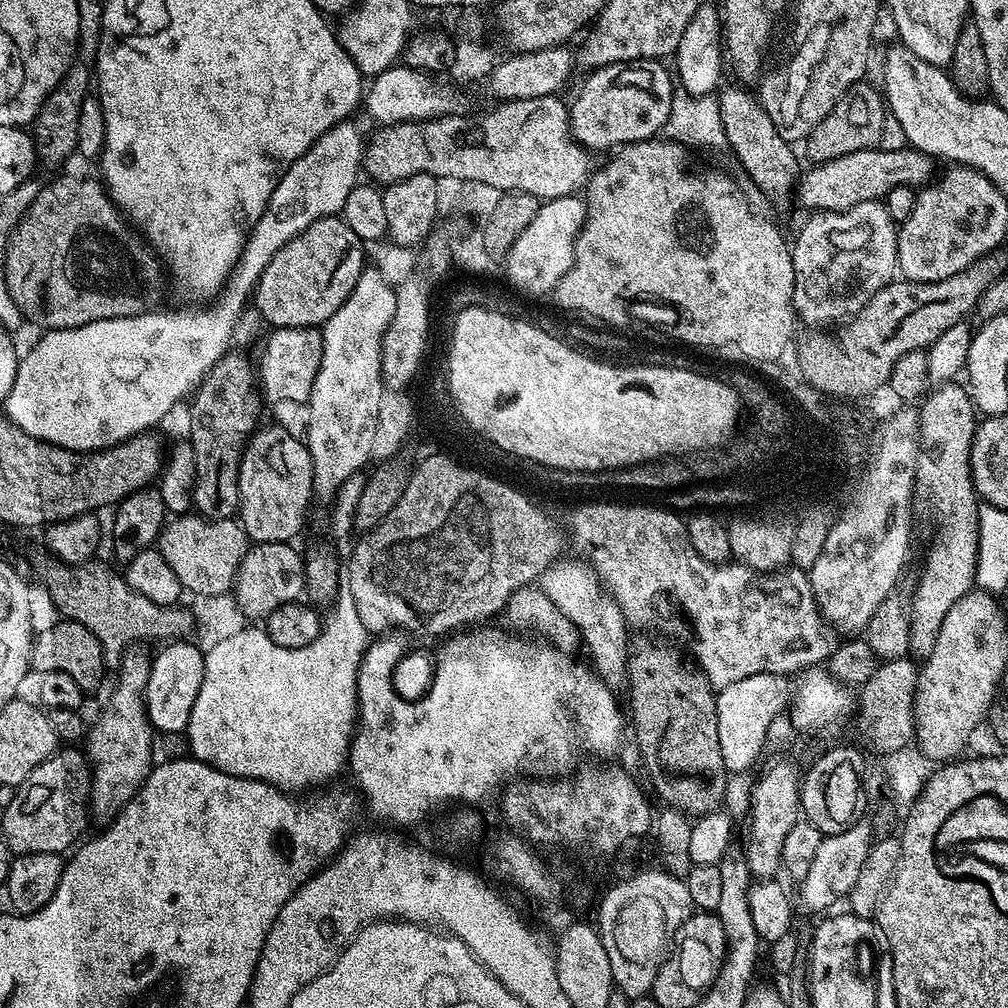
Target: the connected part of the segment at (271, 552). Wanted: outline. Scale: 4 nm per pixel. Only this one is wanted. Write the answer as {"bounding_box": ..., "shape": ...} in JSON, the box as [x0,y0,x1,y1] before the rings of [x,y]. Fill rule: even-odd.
{"bounding_box":[234,544,305,618],"shape":[[[252,544],[240,563],[234,595],[245,617],[266,618],[287,604],[295,604],[305,595],[305,557],[286,544]]]}

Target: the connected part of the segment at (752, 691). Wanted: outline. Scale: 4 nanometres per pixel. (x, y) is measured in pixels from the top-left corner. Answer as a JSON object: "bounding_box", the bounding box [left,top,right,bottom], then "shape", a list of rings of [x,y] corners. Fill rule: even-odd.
{"bounding_box":[716,672,789,773],"shape":[[[767,672],[750,674],[750,678],[742,678],[742,682],[730,682],[730,686],[719,689],[716,698],[718,746],[722,746],[722,762],[729,773],[749,771],[760,751],[766,748],[770,722],[785,711],[788,683],[789,677]]]}

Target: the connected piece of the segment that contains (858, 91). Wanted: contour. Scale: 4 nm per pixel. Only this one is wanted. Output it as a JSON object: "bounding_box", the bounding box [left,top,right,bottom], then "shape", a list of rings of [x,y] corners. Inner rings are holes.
{"bounding_box":[806,82,886,164],"shape":[[[861,82],[849,89],[840,101],[814,126],[814,130],[806,137],[809,161],[824,164],[834,158],[842,158],[842,154],[854,154],[858,150],[866,150],[879,145],[883,136],[886,121],[886,105],[884,97],[868,85]]]}

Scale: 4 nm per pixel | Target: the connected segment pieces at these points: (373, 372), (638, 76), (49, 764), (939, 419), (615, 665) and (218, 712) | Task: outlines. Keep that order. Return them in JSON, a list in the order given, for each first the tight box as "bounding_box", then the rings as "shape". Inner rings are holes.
[{"bounding_box":[306,266,396,501],"shape":[[[368,266],[361,272],[346,302],[322,326],[322,362],[319,363],[318,374],[315,375],[314,385],[311,387],[311,398],[306,406],[309,408],[306,443],[308,452],[311,454],[311,469],[314,470],[312,491],[317,499],[328,499],[328,501],[333,499],[346,478],[361,471],[367,460],[373,457],[378,398],[380,398],[380,387],[385,385],[381,370],[381,352],[384,346],[385,330],[389,328],[396,310],[395,287],[387,284],[377,268]]]},{"bounding_box":[570,60,674,150],"shape":[[[632,60],[629,64],[607,64],[605,68],[597,68],[592,76],[580,88],[576,101],[570,104],[572,136],[589,150],[596,148],[612,148],[619,150],[625,144],[636,144],[640,140],[653,139],[663,129],[671,112],[674,97],[674,76],[663,68],[660,60]]]},{"bounding_box":[2,746,92,854],"shape":[[[76,746],[61,747],[55,756],[42,762],[42,766],[34,766],[34,770],[24,779],[24,783],[15,789],[12,801],[3,805],[4,824],[2,824],[2,831],[6,834],[9,848],[16,854],[26,852],[30,854],[38,854],[39,852],[64,854],[64,851],[67,853],[85,835],[83,832],[88,820],[90,821],[91,803],[92,766],[87,755]]]},{"bounding_box":[910,382,982,658],"shape":[[[956,382],[939,385],[936,393],[932,392],[923,401],[924,408],[919,409],[922,447],[916,463],[914,496],[917,501],[925,500],[928,503],[932,520],[936,523],[936,533],[924,556],[924,569],[920,572],[916,593],[910,596],[910,652],[913,657],[919,658],[927,658],[934,650],[939,627],[947,611],[960,598],[973,591],[976,582],[978,514],[982,504],[972,484],[970,461],[972,435],[976,433],[978,416],[969,393],[958,385]]]},{"bounding_box":[540,559,630,692],"shape":[[[559,559],[550,564],[540,579],[540,587],[548,598],[576,625],[584,646],[587,646],[591,665],[600,680],[613,691],[622,692],[629,687],[630,626],[621,607],[608,593],[603,581],[584,560]]]},{"bounding_box":[186,586,370,794],"shape":[[[347,586],[341,587],[336,594],[336,599],[331,605],[332,613],[326,616],[326,627],[321,631],[320,637],[310,646],[301,648],[287,648],[278,646],[263,627],[252,628],[246,626],[238,634],[218,642],[212,648],[204,652],[204,677],[202,678],[202,690],[198,690],[198,698],[194,698],[194,710],[190,710],[190,722],[186,729],[188,744],[192,747],[191,755],[195,759],[202,760],[207,764],[213,764],[218,770],[222,770],[231,776],[245,776],[251,780],[261,780],[267,784],[273,784],[289,794],[300,794],[303,788],[311,784],[324,784],[332,780],[340,771],[345,771],[348,763],[348,752],[352,749],[352,737],[356,735],[358,723],[358,709],[356,707],[356,695],[358,694],[360,664],[364,660],[364,651],[370,643],[368,627],[362,622],[362,614],[358,614],[358,606],[351,589]]]}]

